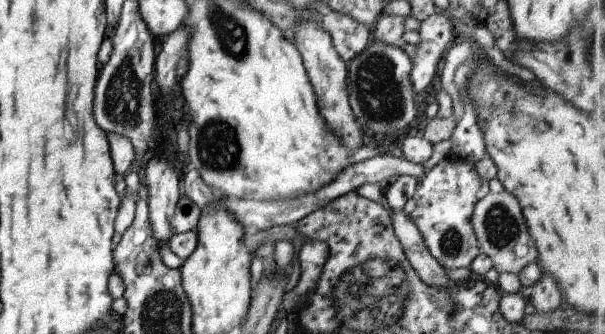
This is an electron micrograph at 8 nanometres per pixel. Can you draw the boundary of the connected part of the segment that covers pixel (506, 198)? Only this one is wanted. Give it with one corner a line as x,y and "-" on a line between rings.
489,192
478,200
472,214
472,225
480,250
489,256
500,274
518,274
522,268
539,260
535,239
529,234
523,209
510,192

